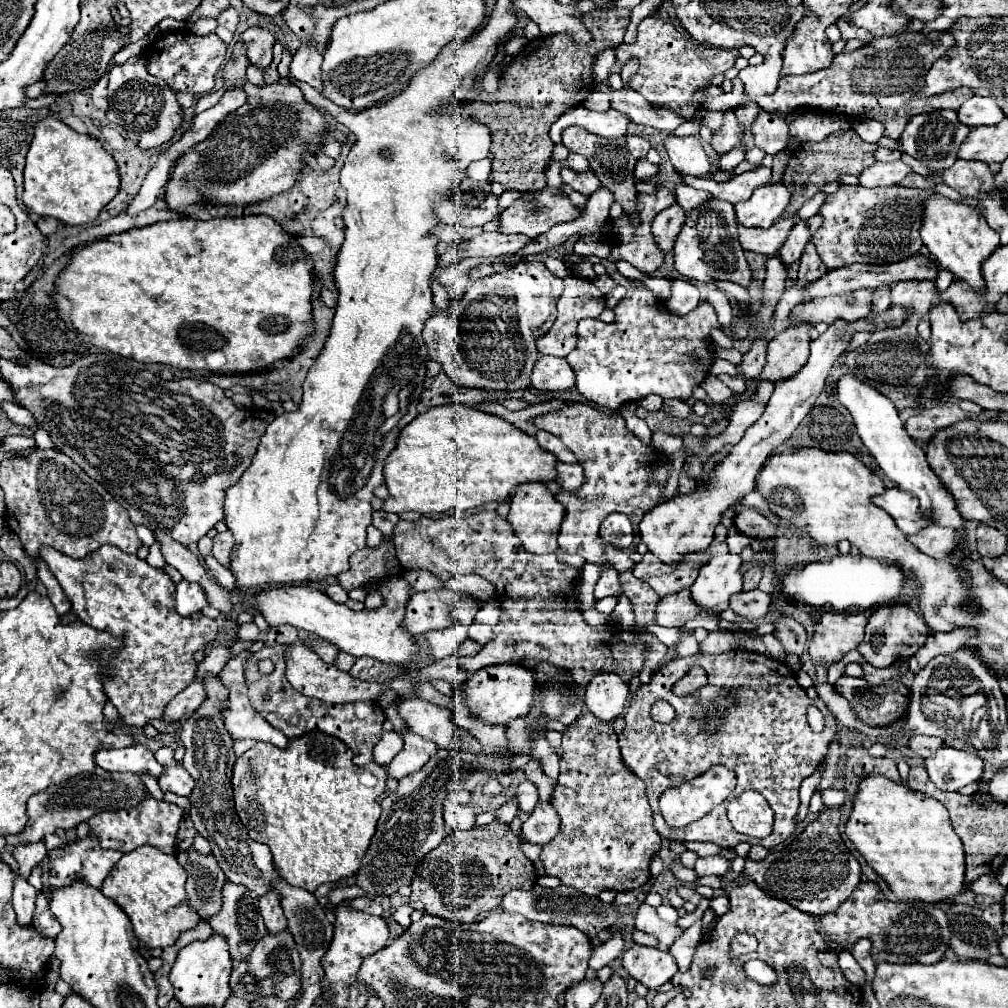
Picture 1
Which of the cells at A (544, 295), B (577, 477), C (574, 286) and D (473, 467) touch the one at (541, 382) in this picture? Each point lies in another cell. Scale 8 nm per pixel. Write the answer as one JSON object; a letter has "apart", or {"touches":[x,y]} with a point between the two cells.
{"A":{"touches":[532,371]},"B":"apart","C":{"touches":[554,355]},"D":"apart"}

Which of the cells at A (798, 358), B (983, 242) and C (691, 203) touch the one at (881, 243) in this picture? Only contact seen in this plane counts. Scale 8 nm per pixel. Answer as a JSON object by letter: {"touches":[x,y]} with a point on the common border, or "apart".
{"A":"apart","B":{"touches":[923,216]},"C":"apart"}

